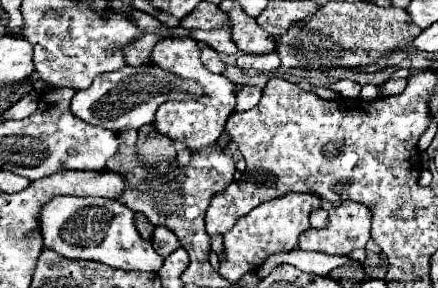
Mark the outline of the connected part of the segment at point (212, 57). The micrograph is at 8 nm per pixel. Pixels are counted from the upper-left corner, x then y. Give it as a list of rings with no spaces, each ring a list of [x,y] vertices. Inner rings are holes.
[[[204,47],[204,49],[202,49],[202,63],[204,63],[204,67],[206,67],[208,71],[224,75],[226,65],[220,61],[220,57],[218,57],[218,53],[216,53],[214,49],[210,49],[210,47]]]

